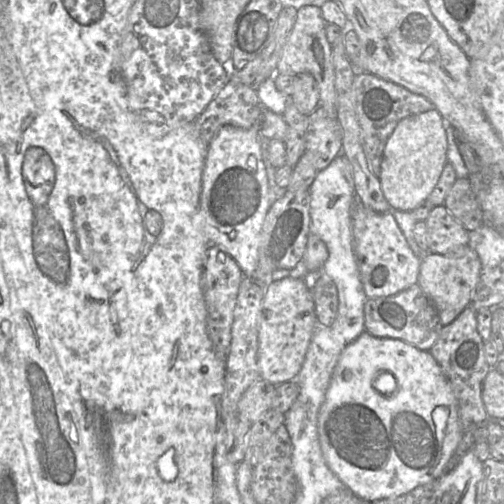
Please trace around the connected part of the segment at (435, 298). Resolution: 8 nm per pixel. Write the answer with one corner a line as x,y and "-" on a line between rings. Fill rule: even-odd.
469,245
448,254
426,253
423,256
417,284
434,304
443,326
451,323
466,307
470,306
481,271
479,257

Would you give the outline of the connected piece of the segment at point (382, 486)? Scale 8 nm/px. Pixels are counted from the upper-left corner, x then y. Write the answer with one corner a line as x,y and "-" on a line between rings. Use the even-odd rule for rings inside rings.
366,330
353,342
348,344
341,352
326,391
324,402
319,409
317,427
321,451
327,466
347,489
364,502
394,498
408,493
419,485
439,479
441,475
447,471
447,464
454,454
463,434
458,419
456,399
441,367
431,353
429,351
420,350
401,339
375,337
-
379,372
390,372
393,374
397,383
394,392
390,393
386,391
380,393
374,388
373,381

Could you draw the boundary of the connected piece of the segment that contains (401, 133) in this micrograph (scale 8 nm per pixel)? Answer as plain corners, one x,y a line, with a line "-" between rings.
432,109
402,119
384,148
379,180
390,211
412,211
427,200
447,163
447,137
444,120

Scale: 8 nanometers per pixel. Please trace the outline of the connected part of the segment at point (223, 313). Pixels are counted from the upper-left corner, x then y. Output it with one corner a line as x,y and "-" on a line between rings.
209,245
202,273
202,288
207,309
206,332
215,352
221,357
227,356
230,347
234,310
243,277
240,266
229,254
217,245

